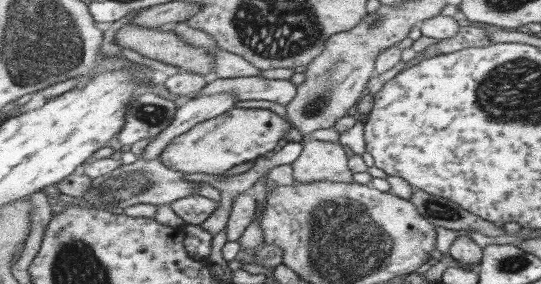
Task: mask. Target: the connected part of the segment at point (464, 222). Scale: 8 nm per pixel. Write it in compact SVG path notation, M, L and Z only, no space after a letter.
M415 189L412 196L413 204L420 213L428 217L436 226L451 230L477 231L489 236L512 235L503 229L503 224L489 222L473 211L463 208L458 202L437 196L421 189Z

